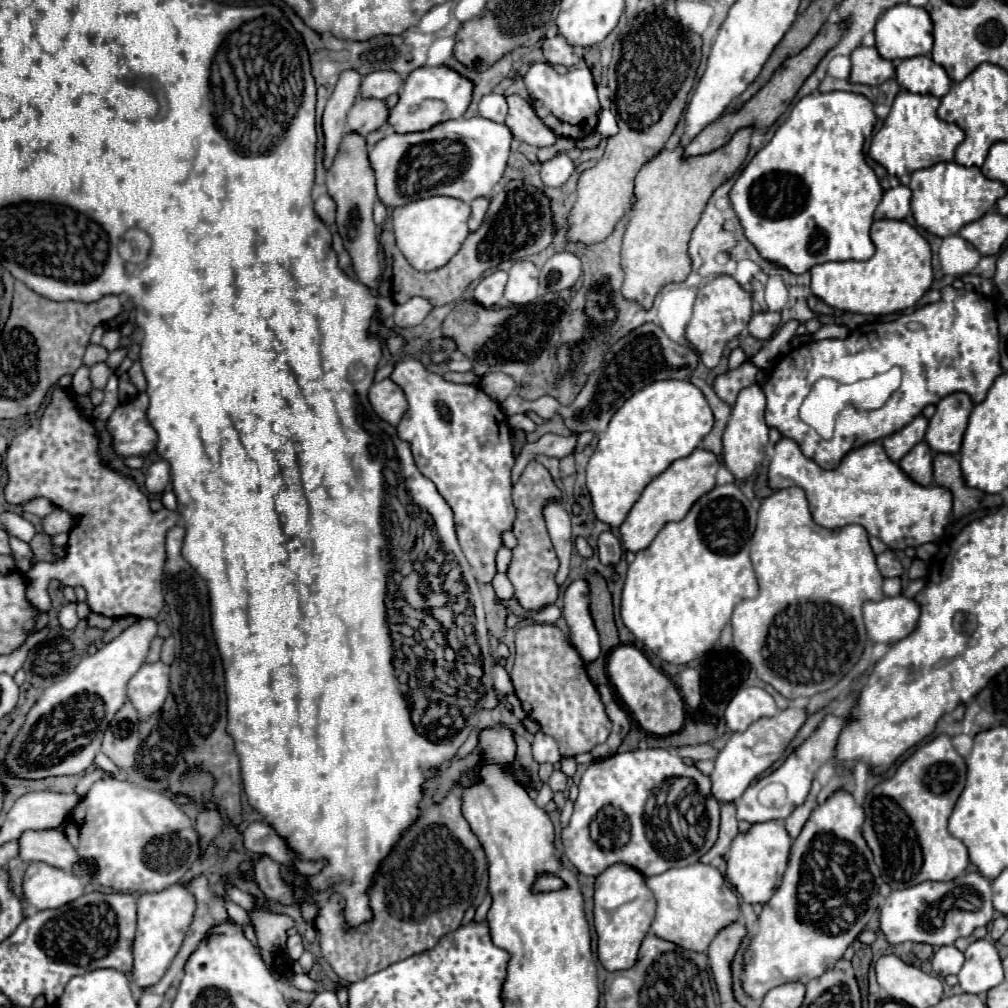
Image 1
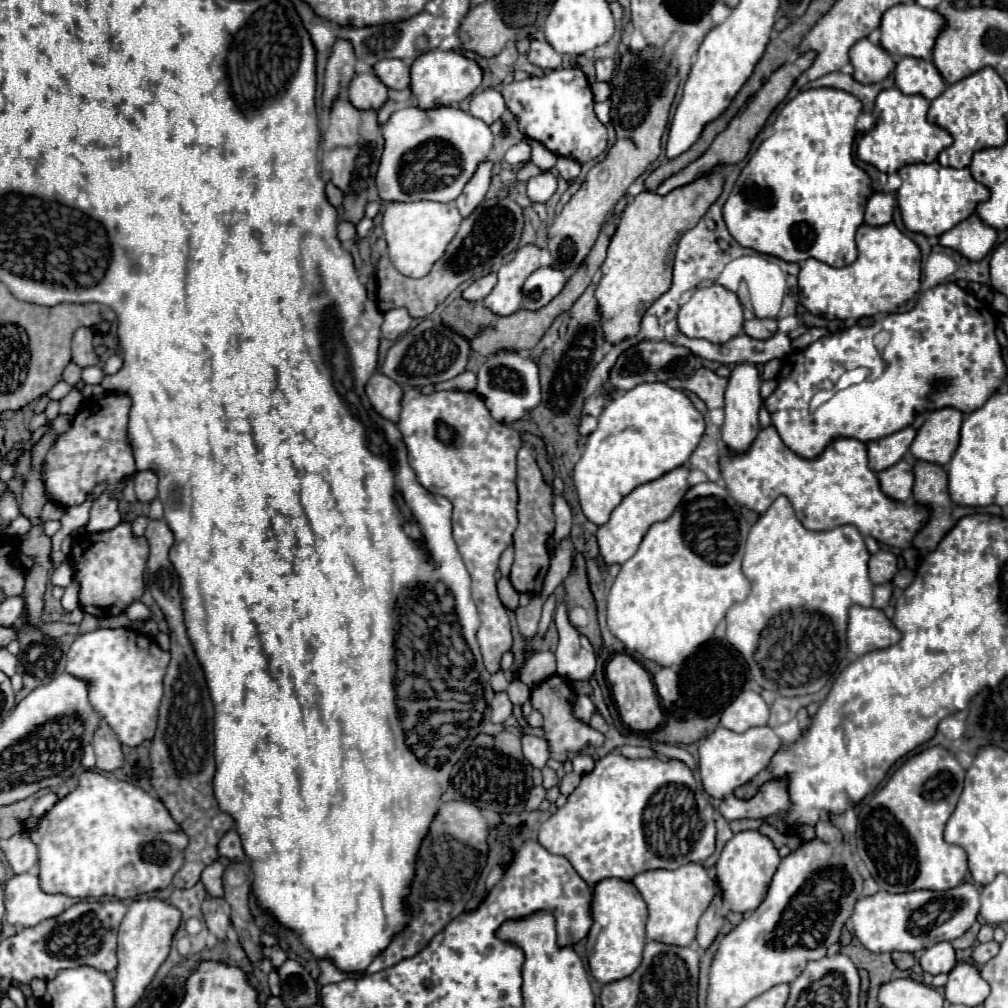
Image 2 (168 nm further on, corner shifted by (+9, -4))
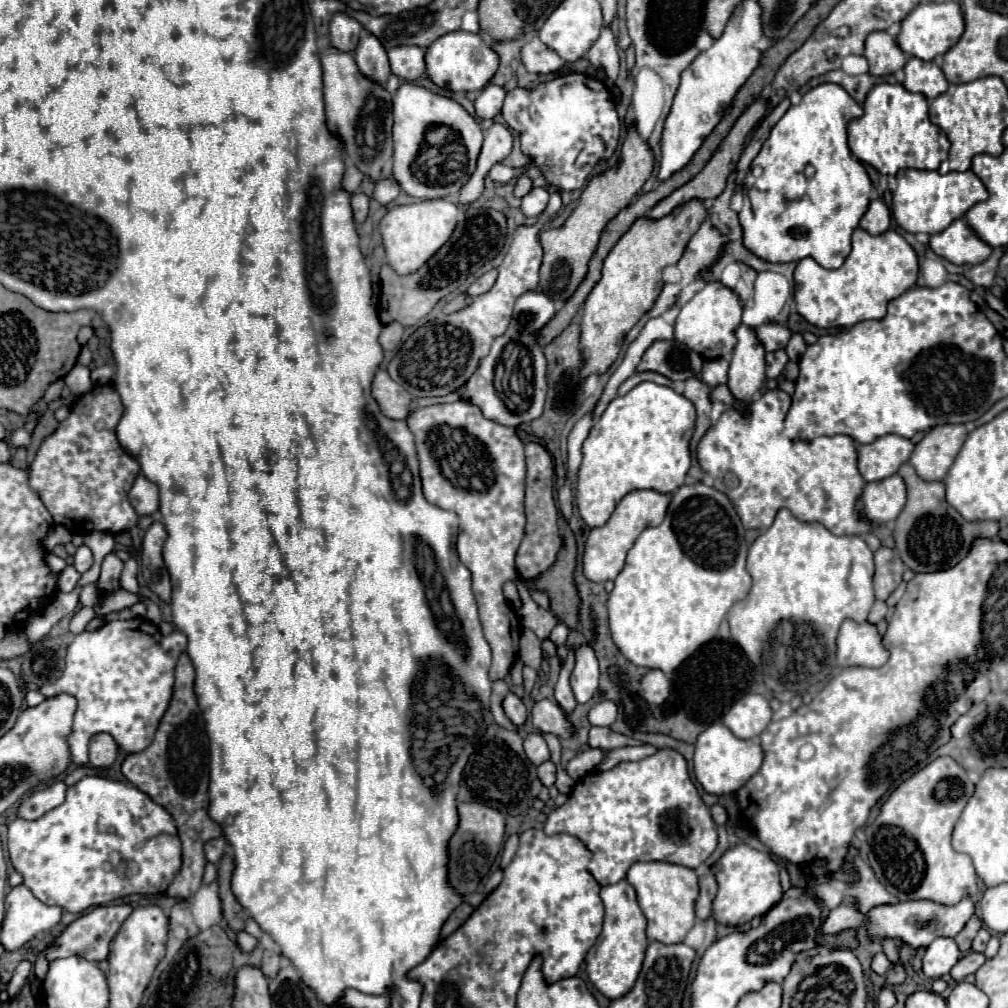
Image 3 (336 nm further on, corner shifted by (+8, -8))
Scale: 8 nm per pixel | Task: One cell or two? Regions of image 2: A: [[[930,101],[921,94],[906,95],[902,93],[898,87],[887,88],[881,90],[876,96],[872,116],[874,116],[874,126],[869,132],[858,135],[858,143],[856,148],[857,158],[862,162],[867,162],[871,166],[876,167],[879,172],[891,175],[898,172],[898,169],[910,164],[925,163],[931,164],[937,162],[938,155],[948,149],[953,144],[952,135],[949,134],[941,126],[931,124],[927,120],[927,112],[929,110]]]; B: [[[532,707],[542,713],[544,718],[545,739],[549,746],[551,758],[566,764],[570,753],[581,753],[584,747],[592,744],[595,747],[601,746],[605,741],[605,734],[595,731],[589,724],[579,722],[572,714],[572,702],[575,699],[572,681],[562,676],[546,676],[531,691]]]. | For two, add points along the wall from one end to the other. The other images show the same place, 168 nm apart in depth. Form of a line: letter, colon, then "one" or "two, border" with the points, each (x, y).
A: one
B: one

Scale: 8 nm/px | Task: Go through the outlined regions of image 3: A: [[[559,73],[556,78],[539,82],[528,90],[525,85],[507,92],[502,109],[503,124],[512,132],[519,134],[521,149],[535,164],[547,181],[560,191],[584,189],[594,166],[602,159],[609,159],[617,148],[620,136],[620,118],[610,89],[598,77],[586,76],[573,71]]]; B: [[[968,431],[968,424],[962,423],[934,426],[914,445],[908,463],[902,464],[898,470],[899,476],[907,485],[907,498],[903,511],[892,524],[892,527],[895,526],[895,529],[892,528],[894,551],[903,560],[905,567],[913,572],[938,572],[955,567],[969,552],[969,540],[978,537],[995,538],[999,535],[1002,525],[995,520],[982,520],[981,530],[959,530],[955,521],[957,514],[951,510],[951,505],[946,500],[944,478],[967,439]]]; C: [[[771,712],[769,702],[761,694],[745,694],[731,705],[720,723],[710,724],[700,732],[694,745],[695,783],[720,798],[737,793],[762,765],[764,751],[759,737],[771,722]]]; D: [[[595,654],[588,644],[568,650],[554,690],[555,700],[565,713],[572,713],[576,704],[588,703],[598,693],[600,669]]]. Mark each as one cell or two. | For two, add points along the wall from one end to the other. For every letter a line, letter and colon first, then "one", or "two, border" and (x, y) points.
A: one
B: two, border (908, 462), (924, 479), (943, 481)
C: two, border (720, 722), (741, 738), (758, 738)
D: two, border (574, 649), (569, 685), (577, 703)

